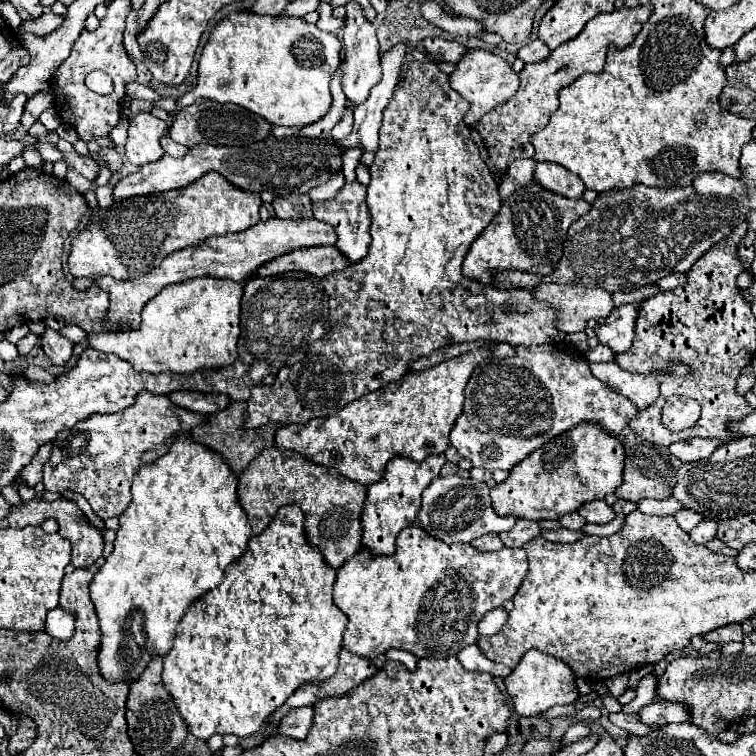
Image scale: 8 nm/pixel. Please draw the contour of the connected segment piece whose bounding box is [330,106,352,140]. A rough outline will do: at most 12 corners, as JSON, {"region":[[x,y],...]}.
{"region":[[352,108],[344,110],[340,122],[332,128],[334,140],[352,132]]}

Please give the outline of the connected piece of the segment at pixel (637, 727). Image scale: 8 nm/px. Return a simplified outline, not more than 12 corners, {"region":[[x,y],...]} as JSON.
{"region":[[610,714],[616,726],[646,736],[660,726],[640,722],[638,714]]}

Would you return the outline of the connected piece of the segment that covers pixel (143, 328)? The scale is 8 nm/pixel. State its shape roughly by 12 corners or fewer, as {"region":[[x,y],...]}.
{"region":[[242,286],[164,288],[132,334],[92,334],[136,372],[236,360]]}

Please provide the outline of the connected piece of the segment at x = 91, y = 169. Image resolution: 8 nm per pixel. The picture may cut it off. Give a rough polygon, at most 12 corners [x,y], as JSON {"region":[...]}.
{"region":[[58,140],[66,162],[92,182],[98,164],[92,158],[76,154],[72,144]]}

